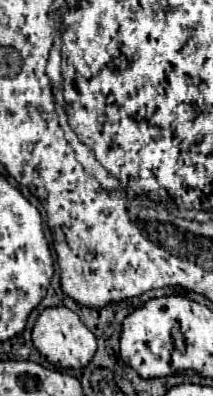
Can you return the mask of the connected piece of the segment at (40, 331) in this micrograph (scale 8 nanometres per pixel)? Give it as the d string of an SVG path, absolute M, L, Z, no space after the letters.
M50 307L40 313L36 325L32 329L34 347L56 367L64 369L80 369L89 364L97 351L97 340L80 321L80 317L68 307Z

